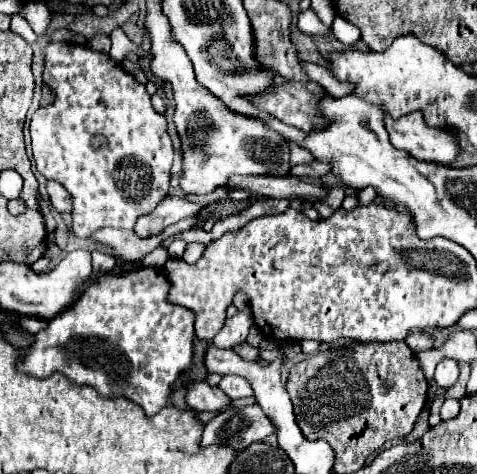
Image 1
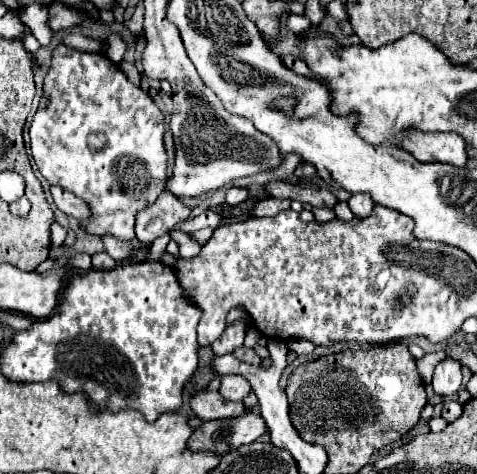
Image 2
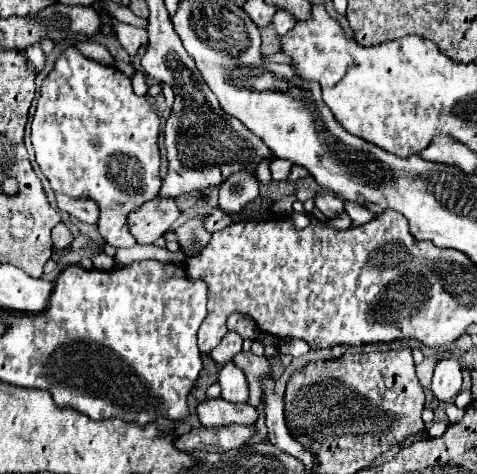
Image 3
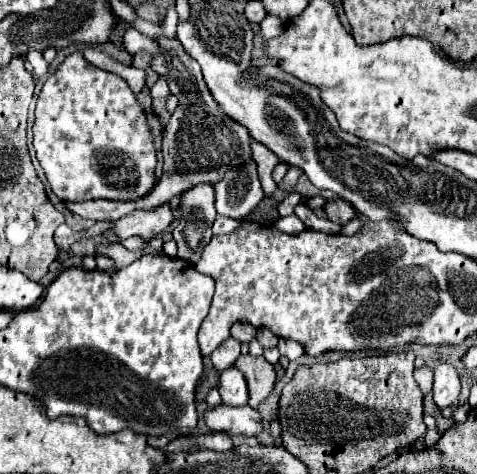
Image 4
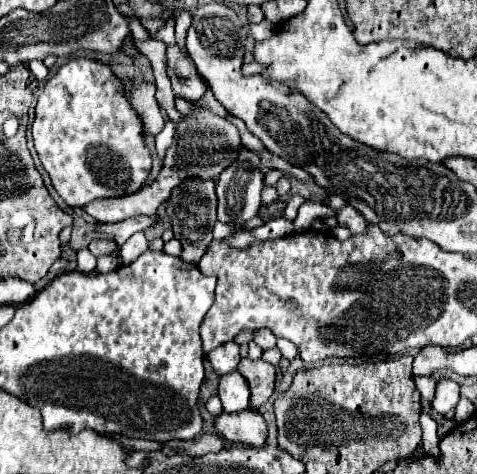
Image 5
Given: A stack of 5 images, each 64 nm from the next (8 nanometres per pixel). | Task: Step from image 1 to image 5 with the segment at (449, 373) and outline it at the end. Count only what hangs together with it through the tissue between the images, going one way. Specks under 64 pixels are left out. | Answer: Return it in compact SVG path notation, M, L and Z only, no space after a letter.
M440 378L436 384L436 396L432 400L432 406L438 414L446 414L448 410L454 410L460 400L460 386L450 378Z

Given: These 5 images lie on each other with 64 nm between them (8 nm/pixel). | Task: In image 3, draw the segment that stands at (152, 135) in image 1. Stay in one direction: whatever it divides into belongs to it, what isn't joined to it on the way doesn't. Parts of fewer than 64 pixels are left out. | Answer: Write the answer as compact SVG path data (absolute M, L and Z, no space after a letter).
M66 48L56 58L52 72L42 82L38 108L32 118L30 138L34 158L54 192L88 198L98 204L98 232L116 248L130 248L137 244L136 238L128 232L128 212L140 208L140 204L152 200L160 192L162 178L158 136L160 116L154 104L146 96L136 96L130 78L126 78L118 68L88 60L76 48Z

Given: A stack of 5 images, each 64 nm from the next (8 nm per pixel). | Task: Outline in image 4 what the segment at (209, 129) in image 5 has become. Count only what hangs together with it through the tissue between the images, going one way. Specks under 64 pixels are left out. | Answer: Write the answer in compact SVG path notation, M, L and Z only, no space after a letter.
M158 36L158 52L150 60L150 68L166 78L170 92L178 98L178 108L172 112L170 122L164 126L164 140L162 140L162 154L164 154L164 174L154 186L154 190L140 200L134 202L112 202L112 200L88 200L72 204L72 214L86 218L86 220L120 220L122 216L130 214L136 208L154 208L172 200L174 196L186 192L196 184L216 184L224 178L228 168L236 168L244 164L244 160L252 160L252 136L248 128L240 126L222 108L216 104L208 86L204 84L200 66L192 60L176 38Z

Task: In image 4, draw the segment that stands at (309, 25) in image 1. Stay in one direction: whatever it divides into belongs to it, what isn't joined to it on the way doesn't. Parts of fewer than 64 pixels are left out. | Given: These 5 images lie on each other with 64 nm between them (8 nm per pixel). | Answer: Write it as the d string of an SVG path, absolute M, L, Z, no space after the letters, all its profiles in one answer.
M266 16L266 20L260 24L260 28L262 28L262 36L266 38L266 40L270 40L270 38L274 38L274 36L280 36L280 32L284 32L284 28L286 28L286 22L284 20L280 20L278 16Z

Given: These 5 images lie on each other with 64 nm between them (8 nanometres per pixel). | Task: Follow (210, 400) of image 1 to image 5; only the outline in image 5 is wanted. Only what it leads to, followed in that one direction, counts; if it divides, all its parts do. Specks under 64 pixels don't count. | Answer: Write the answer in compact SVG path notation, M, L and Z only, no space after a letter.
M252 408L236 414L220 412L218 416L214 416L214 428L226 440L244 442L256 448L262 448L266 444L266 422L262 414L254 412Z

